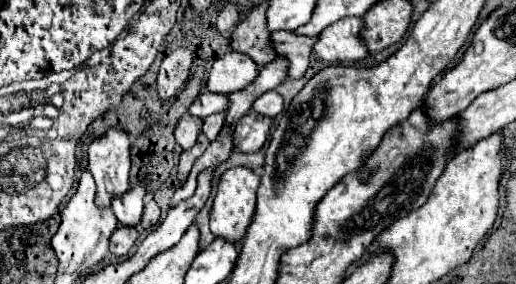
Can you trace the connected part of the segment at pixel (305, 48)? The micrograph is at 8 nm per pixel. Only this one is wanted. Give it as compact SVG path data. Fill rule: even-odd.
M274 31L270 43L276 55L288 61L288 79L300 79L308 69L314 39L298 39L292 31Z

